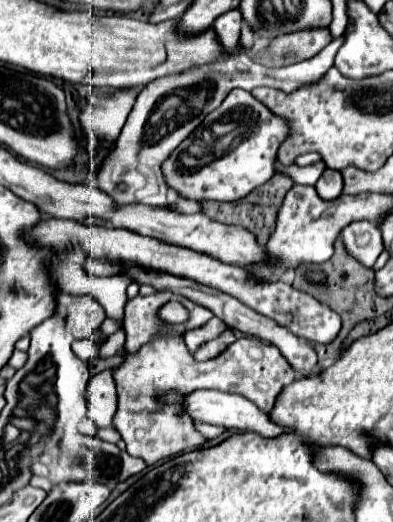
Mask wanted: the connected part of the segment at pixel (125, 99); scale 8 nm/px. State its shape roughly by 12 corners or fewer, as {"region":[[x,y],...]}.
{"region":[[139,88],[89,98],[81,122],[95,148],[117,140]]}

